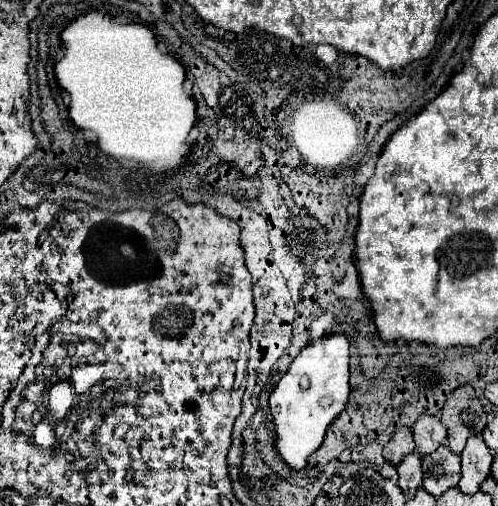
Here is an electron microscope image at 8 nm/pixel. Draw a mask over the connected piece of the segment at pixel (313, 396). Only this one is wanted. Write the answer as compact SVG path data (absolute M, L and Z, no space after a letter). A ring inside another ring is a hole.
M326 335L310 345L306 345L298 357L292 361L286 375L278 381L270 395L270 411L274 417L274 433L276 437L276 449L280 457L292 467L292 469L304 469L306 459L320 447L326 427L338 417L340 411L344 411L346 401L350 393L350 337L348 335Z

